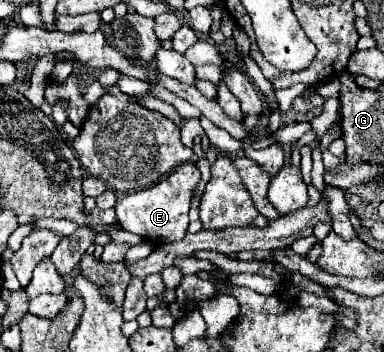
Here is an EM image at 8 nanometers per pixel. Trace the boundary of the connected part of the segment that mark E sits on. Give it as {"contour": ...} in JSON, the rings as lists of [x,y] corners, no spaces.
{"contour":[[[187,162],[187,164],[179,166],[175,172],[171,172],[167,178],[157,182],[153,188],[129,192],[115,206],[121,228],[127,232],[139,234],[141,238],[147,238],[155,244],[181,240],[187,234],[187,226],[189,226],[187,214],[189,214],[191,200],[195,196],[195,188],[197,188],[199,180],[201,180],[201,172],[197,170],[197,166],[193,162]]]}

